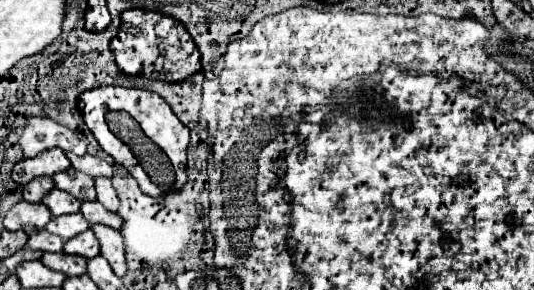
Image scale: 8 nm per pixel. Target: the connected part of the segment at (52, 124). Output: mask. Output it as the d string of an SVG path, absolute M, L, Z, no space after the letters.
M49 117L27 119L25 131L19 139L19 145L21 145L25 157L33 157L51 147L59 147L67 153L75 147L75 143L79 143L77 135L71 129L67 129L65 125L61 125Z

